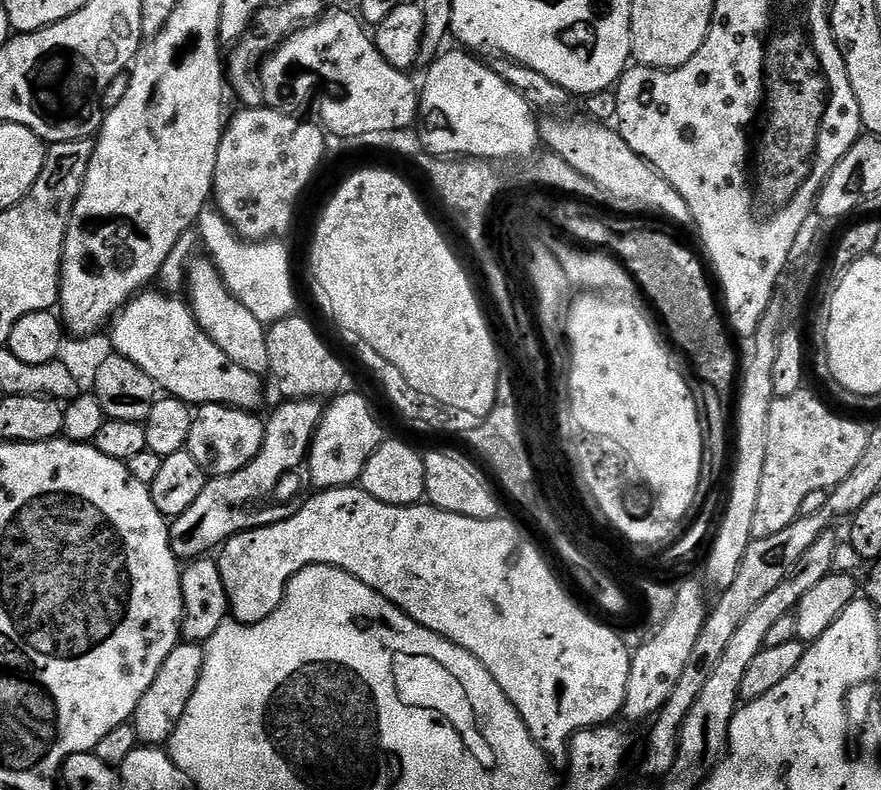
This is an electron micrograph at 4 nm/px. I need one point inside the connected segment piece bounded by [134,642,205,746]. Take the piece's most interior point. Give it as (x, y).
(157, 716)

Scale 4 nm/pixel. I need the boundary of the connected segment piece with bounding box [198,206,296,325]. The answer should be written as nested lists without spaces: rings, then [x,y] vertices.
[[[206,206],[200,211],[198,229],[200,228],[200,240],[204,243],[207,259],[211,260],[212,265],[222,274],[230,294],[258,318],[258,322],[267,325],[269,321],[275,322],[293,315],[296,304],[296,288],[292,285],[292,260],[288,257],[286,249],[280,245],[279,239],[271,240],[243,240],[233,228],[228,225],[226,218],[221,212],[216,211],[215,207]]]

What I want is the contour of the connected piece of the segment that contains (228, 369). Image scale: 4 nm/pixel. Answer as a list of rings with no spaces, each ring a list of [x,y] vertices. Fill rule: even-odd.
[[[145,290],[116,313],[111,332],[115,355],[130,358],[130,362],[142,366],[154,378],[161,393],[186,405],[227,404],[229,408],[256,410],[264,400],[261,377],[242,370],[238,362],[230,362],[204,333],[183,299],[166,296],[159,290]]]

